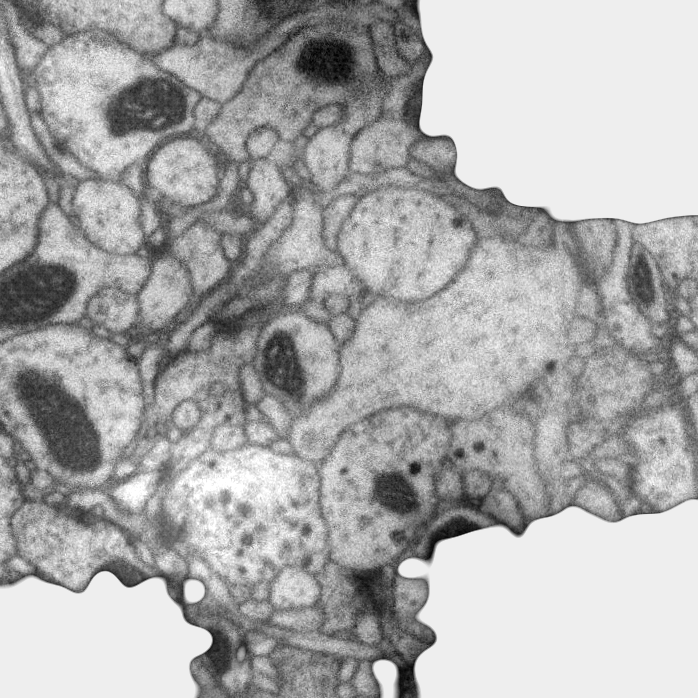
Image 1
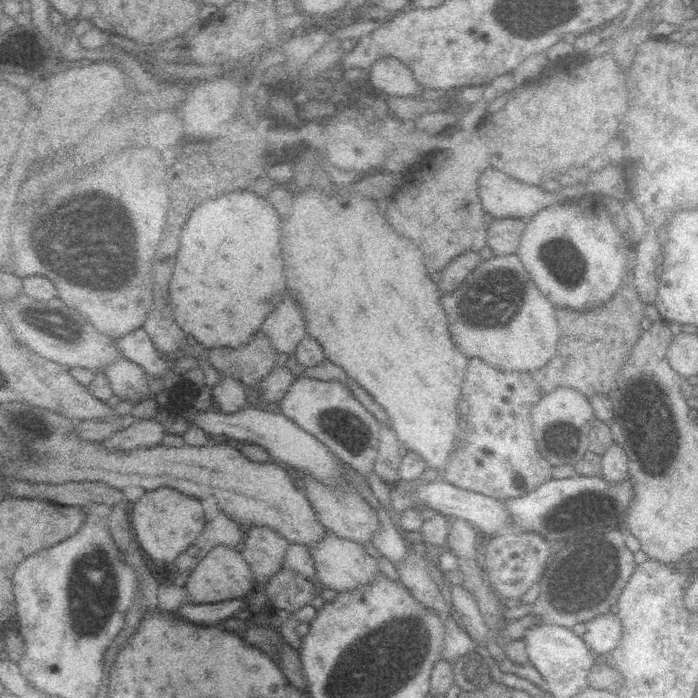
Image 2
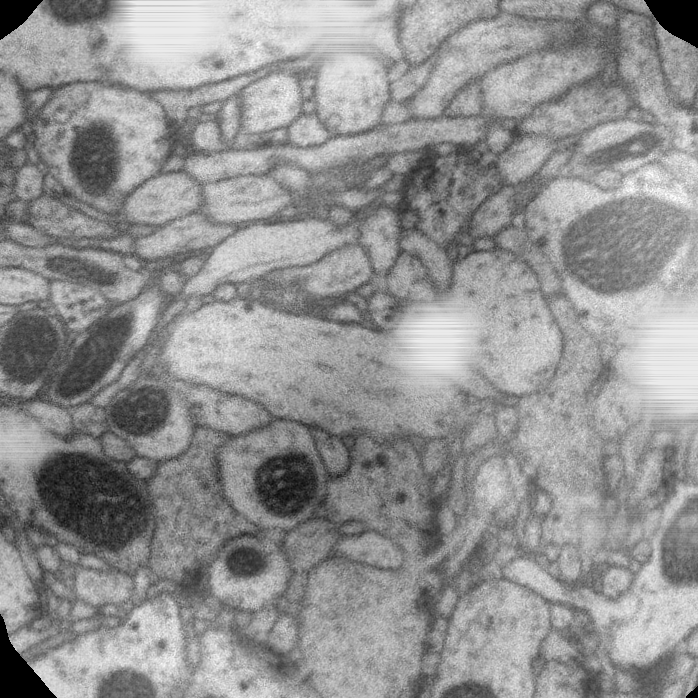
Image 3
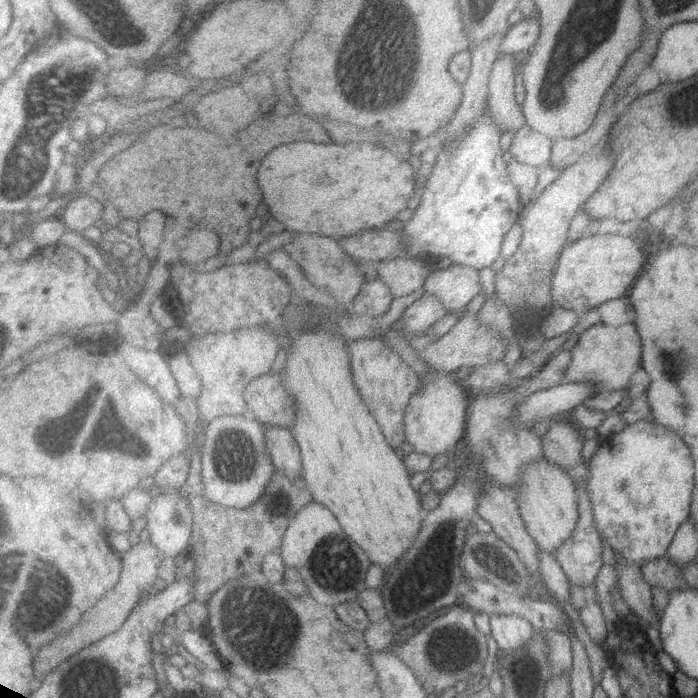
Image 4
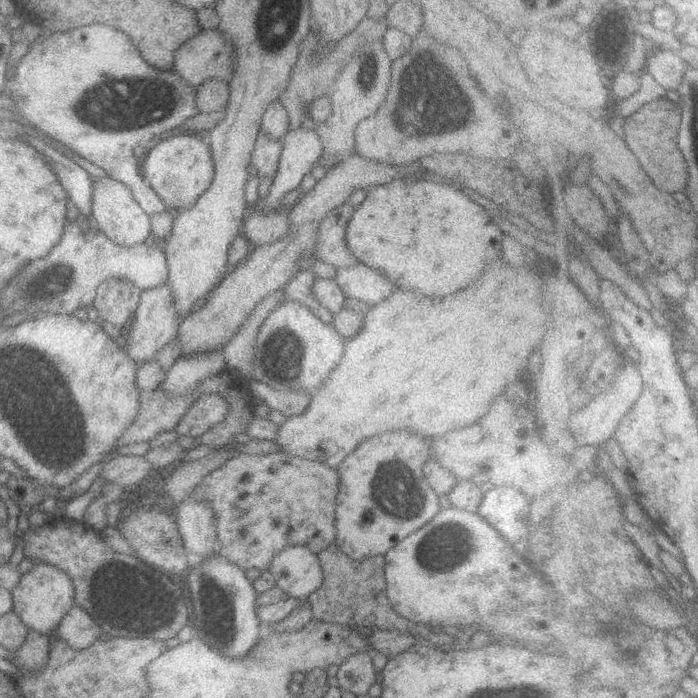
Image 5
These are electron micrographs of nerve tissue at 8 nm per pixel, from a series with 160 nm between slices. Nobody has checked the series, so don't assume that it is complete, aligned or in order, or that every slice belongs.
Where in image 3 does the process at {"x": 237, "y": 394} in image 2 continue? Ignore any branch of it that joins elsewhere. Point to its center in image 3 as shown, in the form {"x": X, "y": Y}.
{"x": 435, "y": 259}

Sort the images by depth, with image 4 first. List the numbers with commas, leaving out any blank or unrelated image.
4, 3, 2, 5, 1

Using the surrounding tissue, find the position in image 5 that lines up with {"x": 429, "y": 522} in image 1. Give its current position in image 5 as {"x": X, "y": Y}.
{"x": 422, "y": 522}

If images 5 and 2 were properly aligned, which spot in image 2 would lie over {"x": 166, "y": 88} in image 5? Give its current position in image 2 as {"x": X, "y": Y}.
{"x": 84, "y": 528}

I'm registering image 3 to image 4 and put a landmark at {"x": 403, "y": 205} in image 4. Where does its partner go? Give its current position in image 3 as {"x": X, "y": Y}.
{"x": 480, "y": 263}

